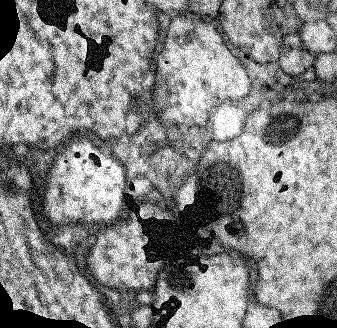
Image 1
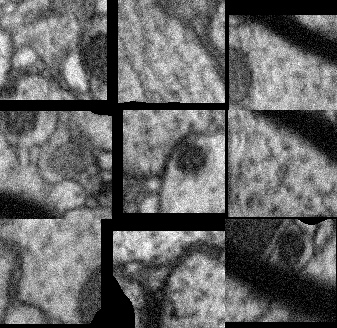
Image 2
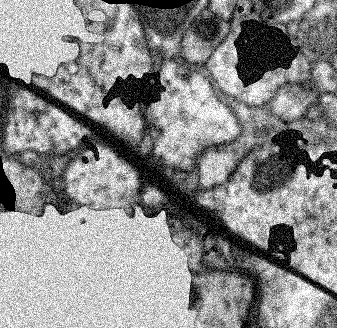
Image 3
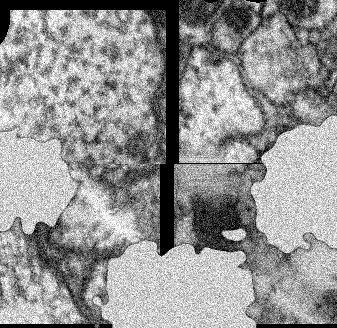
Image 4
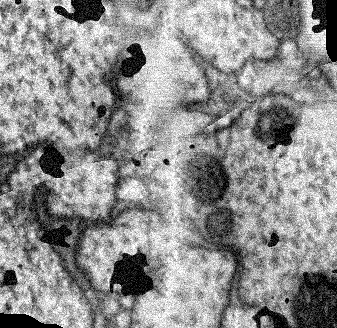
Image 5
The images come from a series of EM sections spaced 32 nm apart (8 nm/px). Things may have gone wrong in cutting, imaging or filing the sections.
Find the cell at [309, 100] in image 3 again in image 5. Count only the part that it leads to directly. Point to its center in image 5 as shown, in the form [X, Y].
[258, 79]

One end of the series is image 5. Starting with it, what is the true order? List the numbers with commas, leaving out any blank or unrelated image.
5, 3, 4, 2, 1

